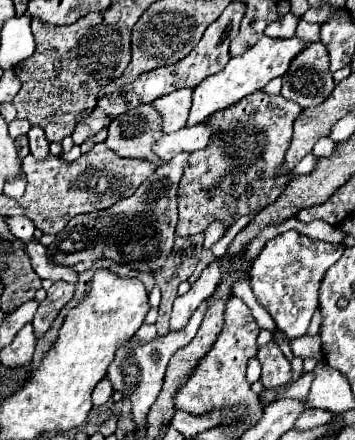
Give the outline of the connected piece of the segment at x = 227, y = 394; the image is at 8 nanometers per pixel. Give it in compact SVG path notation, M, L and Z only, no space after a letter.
M231 298L227 308L225 308L225 326L223 332L219 334L215 346L209 350L209 354L199 362L195 374L187 380L187 384L177 392L175 396L175 406L179 410L191 412L191 414L211 414L213 410L227 410L235 404L247 402L249 406L249 414L247 416L235 416L229 424L233 422L253 422L257 424L263 416L263 410L259 408L259 400L257 394L251 392L251 386L245 380L245 372L247 372L247 364L249 360L257 354L259 346L257 346L257 336L259 336L259 326L251 316L251 310L247 308L247 304L239 298Z

